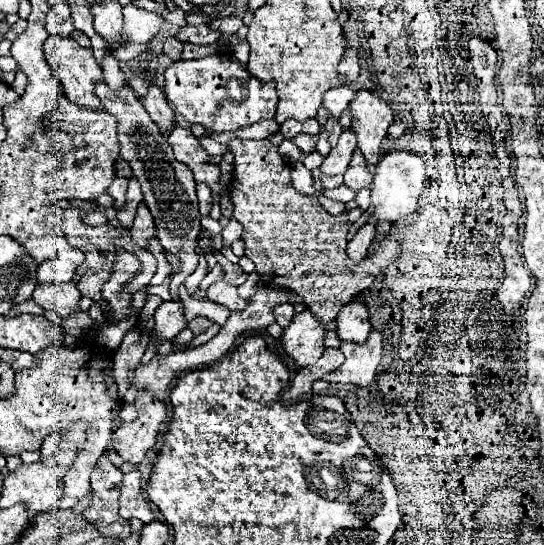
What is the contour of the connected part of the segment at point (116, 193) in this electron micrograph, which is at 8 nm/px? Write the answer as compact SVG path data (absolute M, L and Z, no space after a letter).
M114 177L112 185L108 187L108 195L114 199L114 209L124 207L124 199L126 199L126 187L128 187L128 179L124 179L124 177Z

